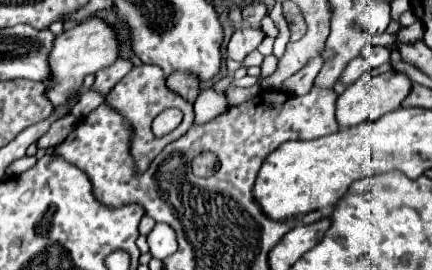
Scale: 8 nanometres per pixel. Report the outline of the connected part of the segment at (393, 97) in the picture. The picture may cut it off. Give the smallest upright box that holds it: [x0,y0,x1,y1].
[336,70,414,128]

